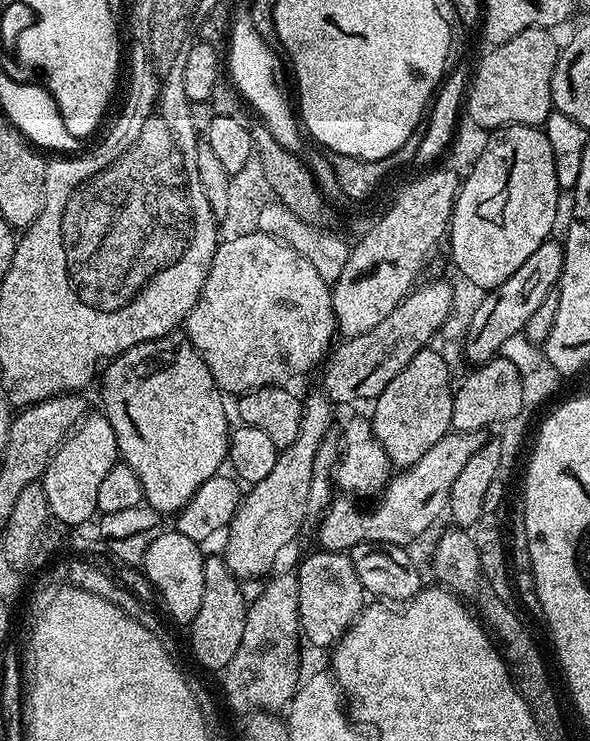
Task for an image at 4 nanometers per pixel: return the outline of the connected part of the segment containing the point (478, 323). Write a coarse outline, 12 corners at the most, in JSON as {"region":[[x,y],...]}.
{"region":[[549,238],[485,291],[464,336],[472,366],[506,338],[559,285],[564,245]]}

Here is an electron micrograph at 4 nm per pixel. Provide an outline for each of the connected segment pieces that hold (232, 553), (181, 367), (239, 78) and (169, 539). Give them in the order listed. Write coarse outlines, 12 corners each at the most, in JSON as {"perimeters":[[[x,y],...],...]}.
{"perimeters":[[[323,391],[226,529],[224,564],[247,582],[273,571],[309,515],[314,458],[332,428]],[[187,335],[103,369],[102,412],[161,514],[228,459],[226,396]],[[235,9],[226,68],[270,134],[301,135],[277,49]],[[164,530],[142,569],[169,614],[191,625],[202,606],[201,545]]]}

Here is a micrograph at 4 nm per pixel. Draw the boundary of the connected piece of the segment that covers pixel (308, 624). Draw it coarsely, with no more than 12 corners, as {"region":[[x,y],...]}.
{"region":[[348,552],[295,569],[303,639],[331,649],[366,607]]}

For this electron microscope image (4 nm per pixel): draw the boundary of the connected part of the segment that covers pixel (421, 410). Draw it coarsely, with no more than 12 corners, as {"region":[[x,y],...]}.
{"region":[[429,346],[371,405],[389,462],[452,428],[452,368]]}

